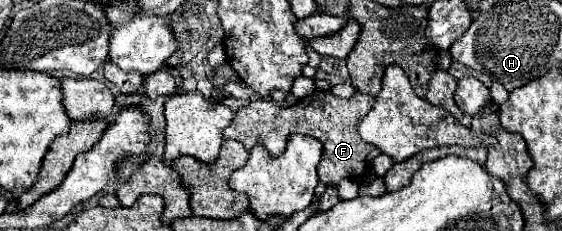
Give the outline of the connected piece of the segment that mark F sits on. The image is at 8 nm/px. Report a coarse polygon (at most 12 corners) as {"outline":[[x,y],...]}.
{"outline":[[315,90],[295,106],[261,98],[223,138],[273,158],[289,134],[323,144],[319,182],[371,176],[359,136],[373,96]]}

